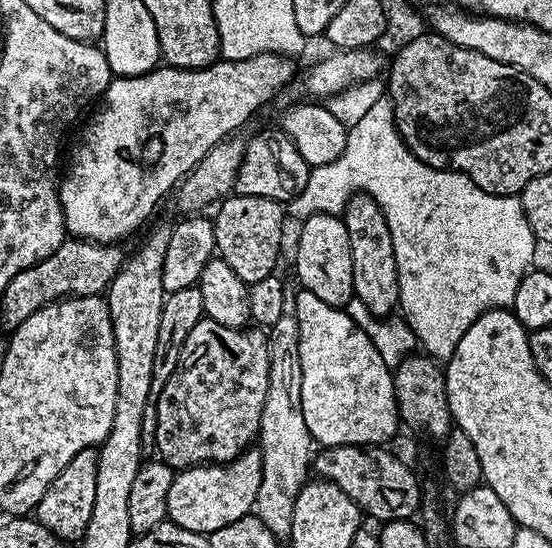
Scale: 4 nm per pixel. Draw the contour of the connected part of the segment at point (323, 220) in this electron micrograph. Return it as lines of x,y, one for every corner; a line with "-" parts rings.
317,212
301,221
302,233
298,236
298,253
294,256
294,272
301,287
316,294
320,302
345,309
349,300
355,299
352,282
352,245
348,242
348,226
342,216
329,216

